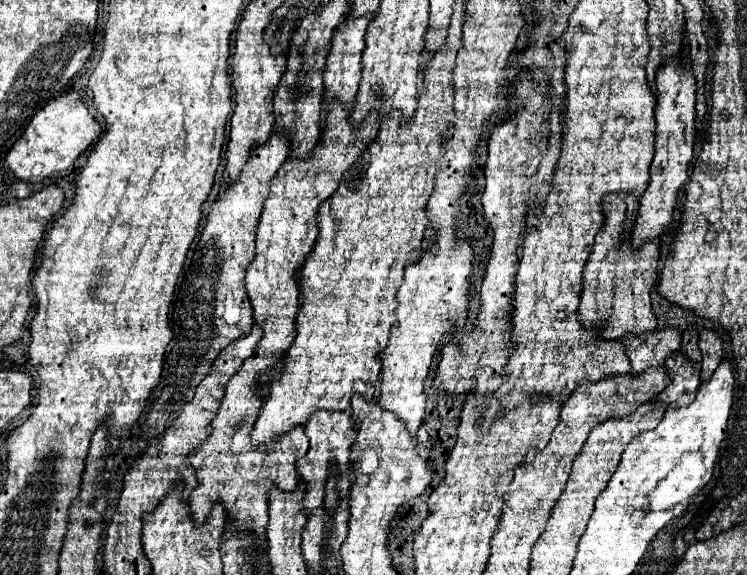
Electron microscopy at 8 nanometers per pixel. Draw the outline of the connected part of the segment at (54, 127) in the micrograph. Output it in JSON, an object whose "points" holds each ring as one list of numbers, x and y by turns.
{"points":[[67,92,48,101,48,104,34,114,24,134,14,142,6,156,8,168,24,182,42,182,54,172,70,168,76,158,102,134,102,126,88,114,78,92]]}

